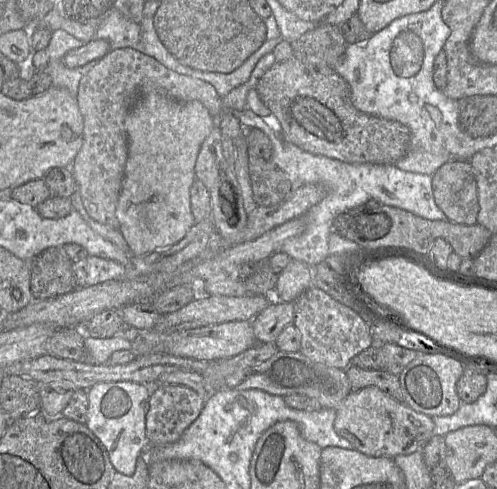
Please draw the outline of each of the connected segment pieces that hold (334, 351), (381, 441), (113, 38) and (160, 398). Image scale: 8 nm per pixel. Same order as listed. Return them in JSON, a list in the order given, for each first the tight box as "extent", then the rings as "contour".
[{"extent":[294,287,373,370],"contour":[[[308,287],[294,301],[294,321],[301,334],[300,352],[310,360],[345,370],[361,351],[372,346],[373,340],[366,322],[351,308],[315,287]]]},{"extent":[335,386,434,458],"contour":[[[375,386],[352,390],[336,409],[335,432],[349,441],[351,449],[370,457],[394,458],[422,451],[434,436],[432,417],[416,412]]]},{"extent":[96,9,140,50],"contour":[[[117,9],[108,16],[100,16],[96,39],[106,40],[111,50],[134,48],[140,39],[140,26]]]},{"extent":[146,385,206,446],"contour":[[[156,385],[151,388],[149,408],[146,413],[147,445],[161,446],[178,441],[184,431],[201,413],[206,398],[182,385]]]}]

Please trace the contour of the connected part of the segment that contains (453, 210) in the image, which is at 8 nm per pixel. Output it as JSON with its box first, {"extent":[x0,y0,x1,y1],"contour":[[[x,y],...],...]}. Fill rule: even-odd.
{"extent":[432,160,477,223],"contour":[[[451,160],[440,166],[432,175],[432,191],[436,205],[450,222],[477,223],[477,182],[469,161]]]}

